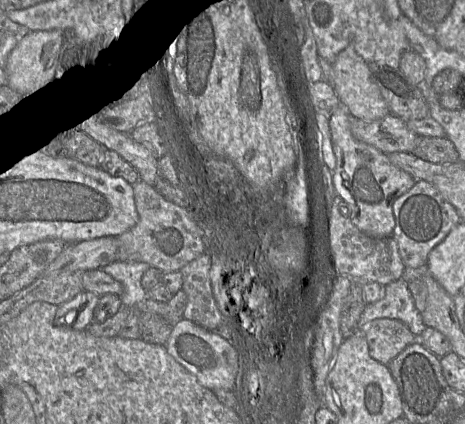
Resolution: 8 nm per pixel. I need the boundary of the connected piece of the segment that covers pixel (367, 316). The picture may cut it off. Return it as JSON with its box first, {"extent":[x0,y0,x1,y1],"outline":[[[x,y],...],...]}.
{"extent":[358,279,426,338],"outline":[[[402,279],[385,285],[383,297],[374,303],[366,304],[358,323],[358,330],[379,318],[403,322],[417,338],[426,328],[415,307],[412,294]]]}

